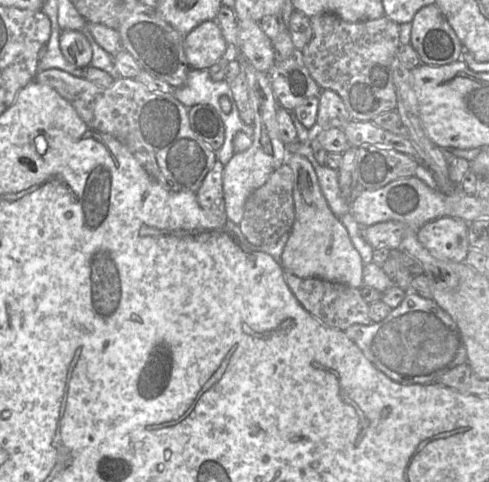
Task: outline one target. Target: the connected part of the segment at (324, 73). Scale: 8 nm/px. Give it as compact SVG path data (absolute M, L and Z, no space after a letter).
M335 14L310 17L313 36L301 50L311 77L322 90L333 90L342 99L350 119L370 121L396 108L392 61L398 55L400 24L386 16L348 22Z

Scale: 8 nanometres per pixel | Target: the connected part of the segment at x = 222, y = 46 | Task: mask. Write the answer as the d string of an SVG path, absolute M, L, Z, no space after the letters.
M214 20L204 21L184 37L187 62L192 69L208 70L220 58L228 56L229 45L225 41L218 24Z

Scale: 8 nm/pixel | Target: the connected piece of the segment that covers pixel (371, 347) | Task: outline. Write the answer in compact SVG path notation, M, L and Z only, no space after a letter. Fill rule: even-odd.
M405 290L403 301L388 314L386 318L371 324L355 324L343 332L353 341L364 356L391 380L403 385L430 384L450 369L467 363L467 351L458 326L438 304L423 298L412 290Z

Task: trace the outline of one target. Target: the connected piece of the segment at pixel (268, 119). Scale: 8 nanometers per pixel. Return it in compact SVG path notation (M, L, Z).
M244 59L243 70L246 73L248 96L253 111L253 141L251 146L234 154L223 170L223 195L228 220L239 225L243 218L248 197L268 180L278 167L286 163L289 155L286 145L280 140L277 130L277 112L279 106L271 87L269 73L257 70Z

